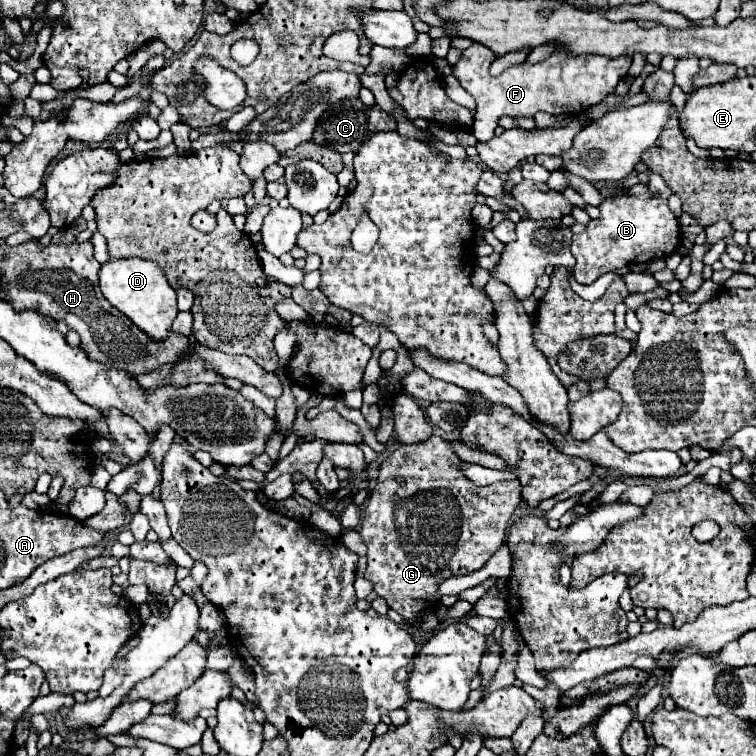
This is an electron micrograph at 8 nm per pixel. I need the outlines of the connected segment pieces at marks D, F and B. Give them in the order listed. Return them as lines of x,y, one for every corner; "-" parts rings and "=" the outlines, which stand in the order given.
108,259
100,267
100,289
102,295
122,311
130,321
144,329
152,339
164,339
170,331
170,325
178,313
176,291
170,287
166,275
158,263
148,259
=
472,45
464,49
462,59
452,67
454,77
460,85
476,99
476,117
472,125
472,133
478,141
490,141
494,137
494,129
498,127
500,117
534,117
538,111
550,115
580,115
588,107
602,101
608,93
614,93
620,79
626,77
628,67
632,63
630,57
606,59
600,55
564,55
552,53
546,61
538,65
520,63
510,67
500,77
492,77
488,73
490,63
496,55
482,45
=
622,193
604,199
598,209
600,217
592,219
582,233
574,235
570,245
570,251
576,257
572,273
582,285
590,285
600,275
622,269
630,263
650,263
654,259
666,259
682,245
680,223
668,209
666,199
642,199

